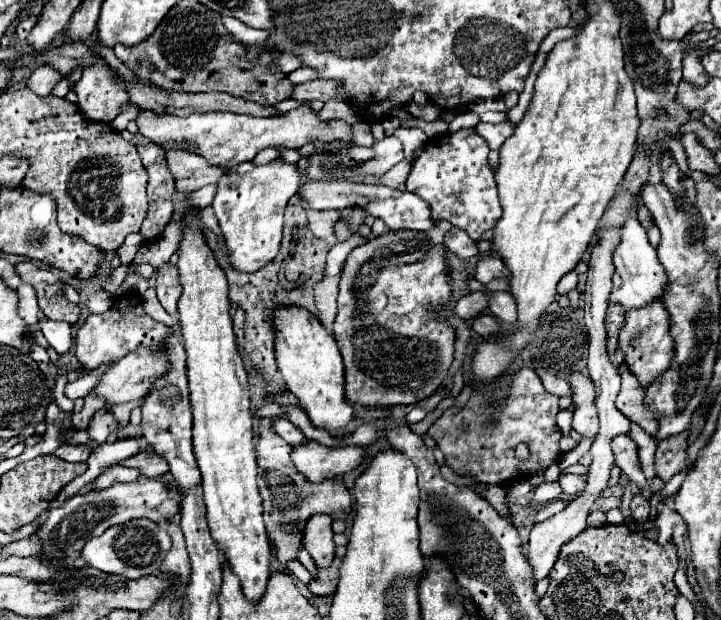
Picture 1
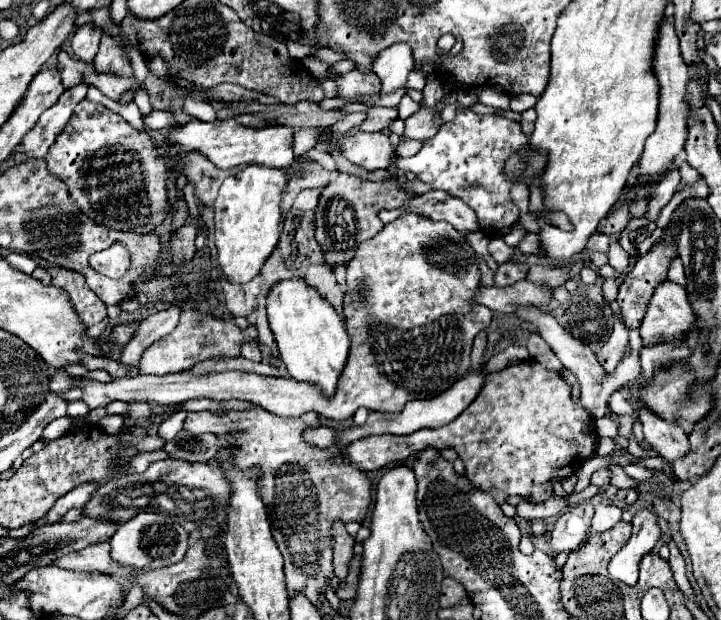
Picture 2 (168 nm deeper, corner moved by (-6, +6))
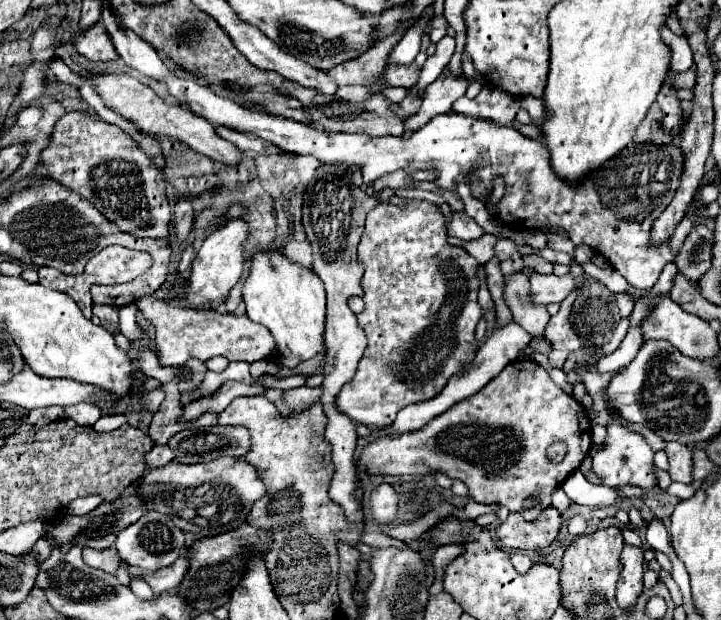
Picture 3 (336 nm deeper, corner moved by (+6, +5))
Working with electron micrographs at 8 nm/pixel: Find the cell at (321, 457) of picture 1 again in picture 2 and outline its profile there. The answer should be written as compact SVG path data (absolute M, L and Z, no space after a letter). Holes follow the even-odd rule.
M526 360L516 366L508 366L502 372L486 374L484 386L474 398L474 402L450 424L442 428L422 428L408 436L392 436L392 434L380 434L380 436L368 436L362 440L352 442L344 448L344 456L350 458L352 464L360 466L362 470L378 470L388 464L398 464L416 452L432 446L432 448L454 448L460 456L460 460L466 466L466 478L482 488L498 488L504 494L530 494L530 488L534 484L544 484L554 478L566 478L572 476L584 460L588 460L594 454L594 440L596 440L596 428L592 416L582 408L582 404L572 404L570 398L572 388L564 382L564 378L556 372L546 370L536 360Z

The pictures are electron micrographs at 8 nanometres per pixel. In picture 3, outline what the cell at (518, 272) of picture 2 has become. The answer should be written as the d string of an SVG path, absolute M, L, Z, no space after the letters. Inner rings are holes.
M516 273L508 275L506 279L506 291L504 299L520 327L524 327L530 335L544 339L546 325L550 321L550 313L546 307L540 307L532 303L532 295L528 295L528 275L526 273Z

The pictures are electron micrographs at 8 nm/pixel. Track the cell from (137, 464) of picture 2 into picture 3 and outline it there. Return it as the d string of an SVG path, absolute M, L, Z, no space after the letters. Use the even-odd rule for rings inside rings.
M156 445L150 455L146 455L146 467L164 467L164 463L174 461L174 453L168 445Z

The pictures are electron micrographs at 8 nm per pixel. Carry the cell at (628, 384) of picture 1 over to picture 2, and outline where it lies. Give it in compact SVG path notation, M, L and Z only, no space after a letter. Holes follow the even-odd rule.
M638 406L638 418L644 426L644 440L668 462L684 456L688 452L688 434L676 422L668 422L648 410L646 406Z

